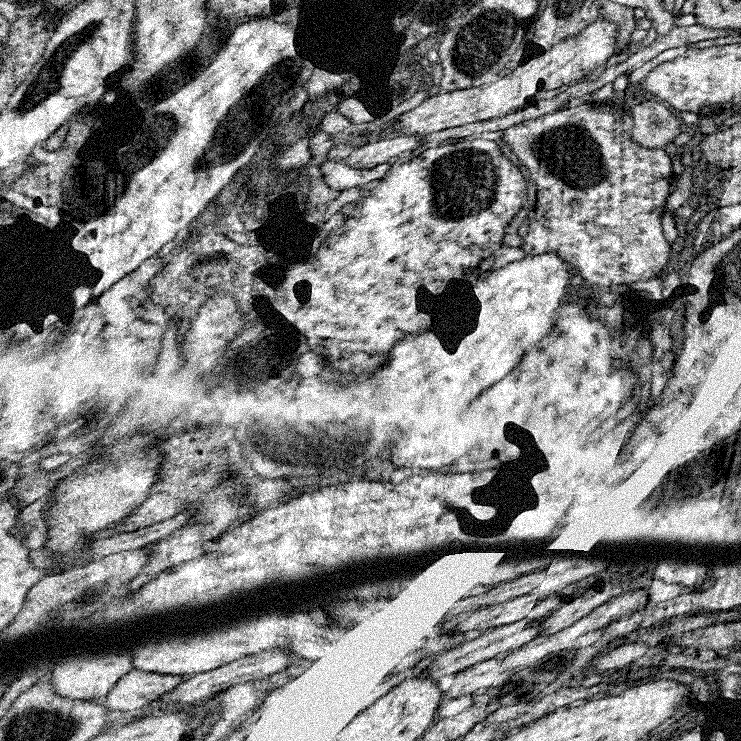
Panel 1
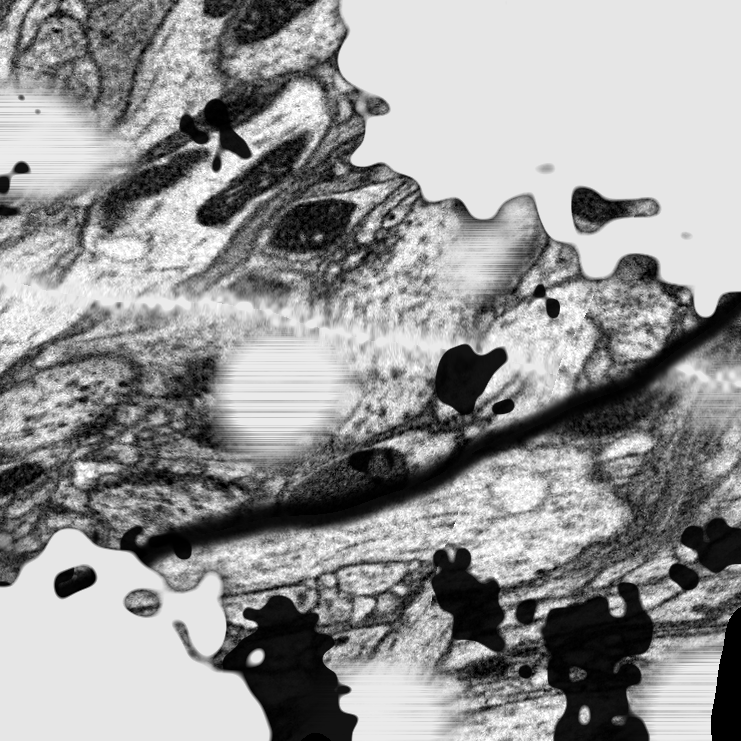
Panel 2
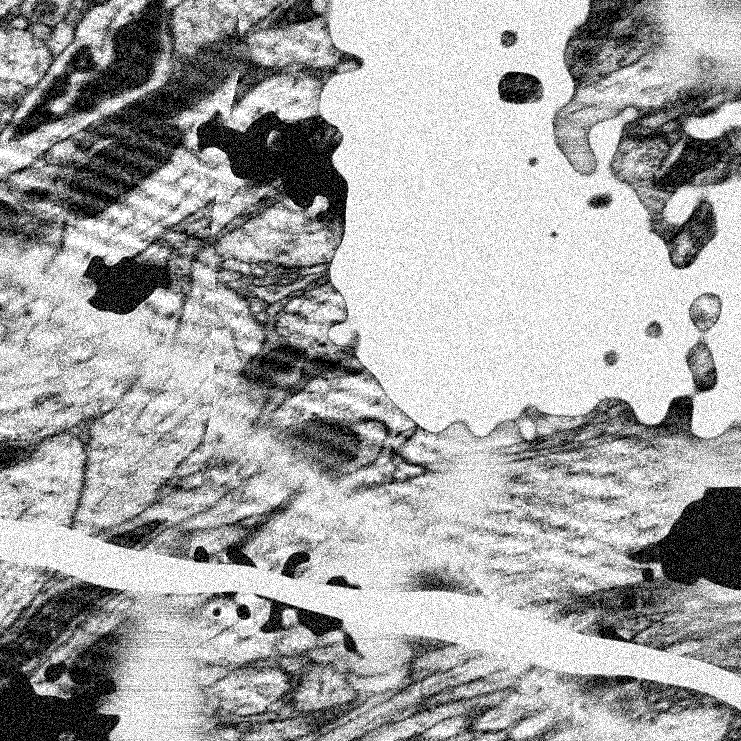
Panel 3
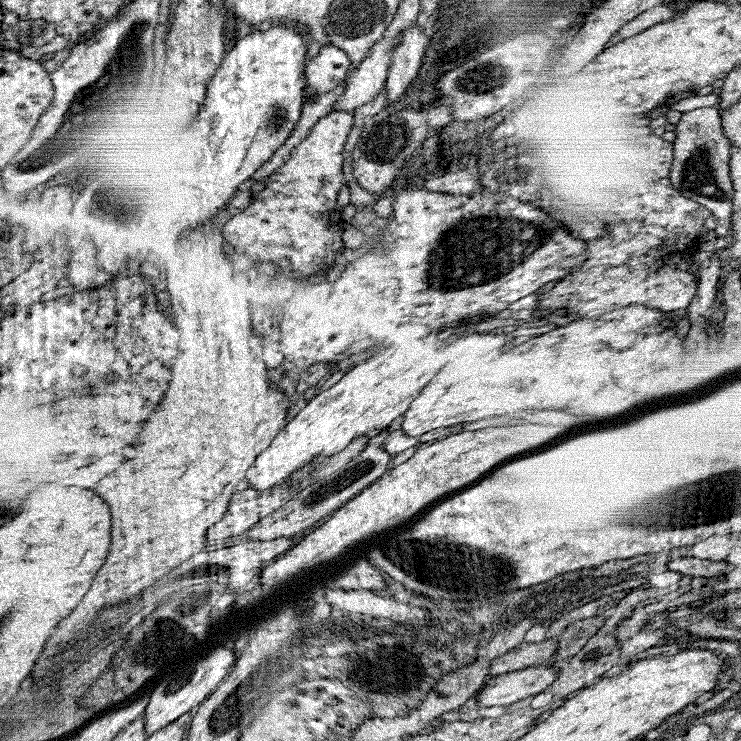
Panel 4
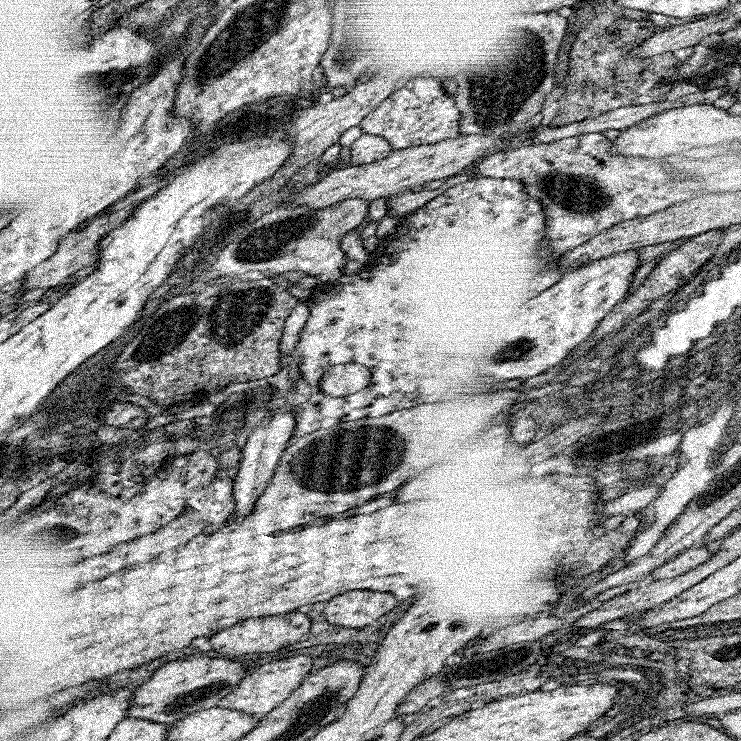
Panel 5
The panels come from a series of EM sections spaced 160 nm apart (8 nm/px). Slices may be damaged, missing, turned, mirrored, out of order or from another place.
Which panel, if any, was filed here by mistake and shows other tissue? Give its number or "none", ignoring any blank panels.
none

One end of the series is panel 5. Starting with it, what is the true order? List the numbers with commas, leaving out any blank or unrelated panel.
5, 2, 1, 3, 4

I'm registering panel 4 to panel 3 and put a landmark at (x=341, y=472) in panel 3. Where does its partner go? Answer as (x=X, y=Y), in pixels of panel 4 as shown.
(x=338, y=483)

